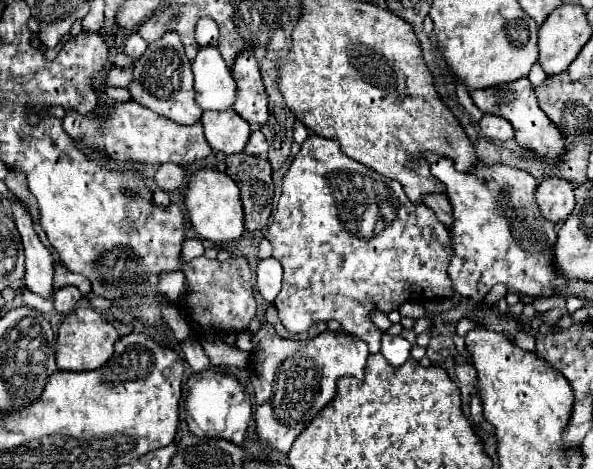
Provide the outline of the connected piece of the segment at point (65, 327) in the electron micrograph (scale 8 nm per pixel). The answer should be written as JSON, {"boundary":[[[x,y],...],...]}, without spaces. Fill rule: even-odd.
{"boundary":[[[80,306],[68,312],[60,324],[58,340],[56,340],[56,366],[60,370],[70,370],[70,372],[96,370],[114,354],[114,342],[118,338],[120,336],[116,328],[108,324],[96,310],[88,306]]]}

